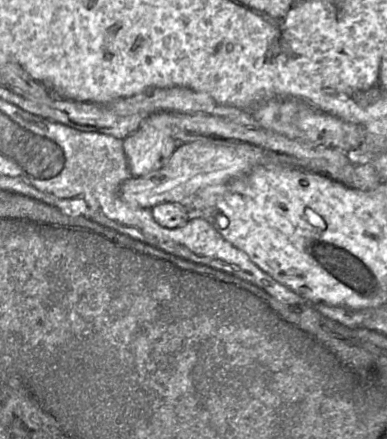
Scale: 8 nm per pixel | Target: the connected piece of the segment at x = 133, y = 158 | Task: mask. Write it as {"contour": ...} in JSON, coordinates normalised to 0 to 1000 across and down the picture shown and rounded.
{"contour":[[[390,260],[351,298],[318,317],[339,399],[364,403],[416,383],[460,330],[439,294],[413,285],[413,264]]]}

